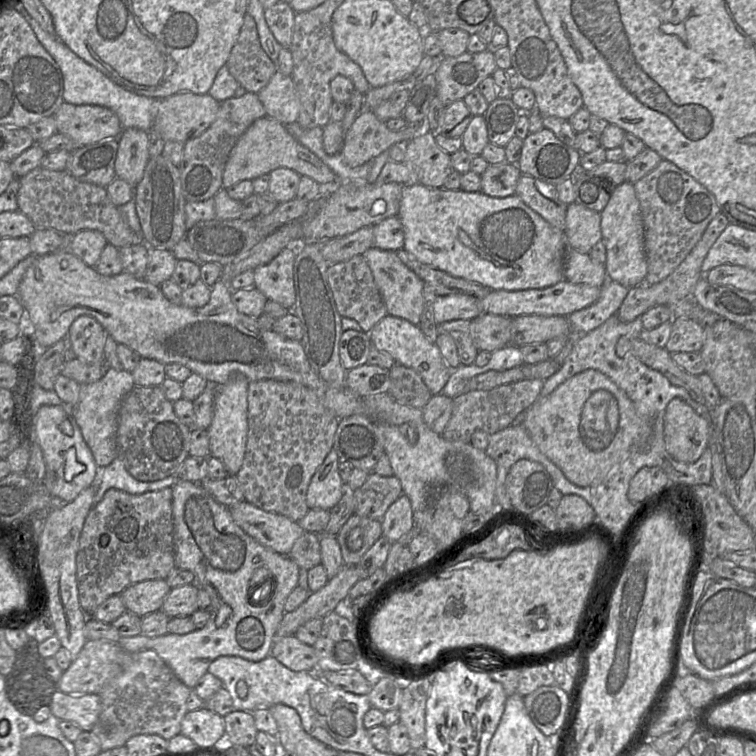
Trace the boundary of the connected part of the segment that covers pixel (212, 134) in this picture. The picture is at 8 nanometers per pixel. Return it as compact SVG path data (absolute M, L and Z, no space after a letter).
M246 92L240 97L233 96L220 103L213 123L202 134L184 144L179 169L182 191L187 202L204 201L215 196L223 187L223 171L237 140L254 121L266 115L257 93Z

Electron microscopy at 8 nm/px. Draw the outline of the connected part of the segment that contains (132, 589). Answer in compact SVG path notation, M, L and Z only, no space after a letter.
M164 579L146 580L129 586L119 596L126 611L144 617L161 609L170 590Z

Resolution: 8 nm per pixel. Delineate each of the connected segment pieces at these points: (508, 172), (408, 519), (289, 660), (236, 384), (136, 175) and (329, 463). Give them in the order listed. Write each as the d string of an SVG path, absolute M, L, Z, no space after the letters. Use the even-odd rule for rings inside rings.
M505 161L490 165L480 174L481 192L496 198L512 196L516 193L517 183L521 175L517 164Z
M402 494L387 509L381 520L382 536L392 543L414 530L414 512L409 498Z
M294 635L275 639L270 655L293 671L317 670L318 653L316 649L302 643Z
M236 375L227 383L219 385L214 399L212 422L207 429L210 455L223 463L230 476L235 476L239 472L244 460L248 432L249 382L243 375Z
M127 128L122 130L117 140L118 149L114 163L116 177L136 187L149 160L149 132Z
M332 449L310 480L306 493L309 509L330 510L342 498L345 483L340 477L338 465L337 452Z

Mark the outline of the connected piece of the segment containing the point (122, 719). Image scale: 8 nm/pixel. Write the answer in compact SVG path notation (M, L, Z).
M155 651L132 652L129 667L111 679L99 693L102 710L91 732L99 741L101 750L124 746L129 738L139 734L154 734L169 740L180 734L181 721L188 712L186 701L191 690Z

